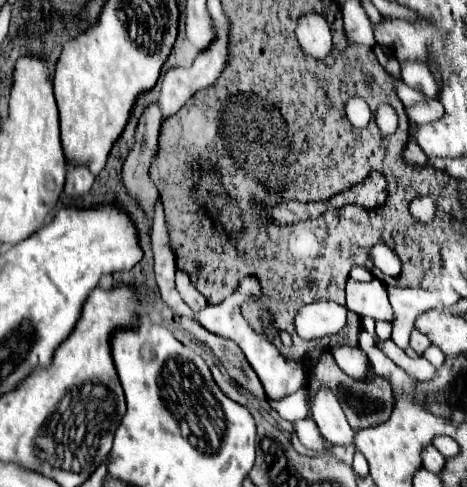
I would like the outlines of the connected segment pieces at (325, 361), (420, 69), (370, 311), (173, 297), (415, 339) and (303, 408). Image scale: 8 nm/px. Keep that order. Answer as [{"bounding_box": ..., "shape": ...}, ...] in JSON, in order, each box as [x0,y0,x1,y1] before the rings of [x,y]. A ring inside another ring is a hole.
[{"bounding_box":[310,352,392,430],"shape":[[[324,352],[324,356],[320,358],[320,362],[312,370],[312,376],[310,376],[310,396],[316,394],[316,388],[320,384],[328,384],[328,388],[332,388],[336,392],[336,396],[340,400],[340,406],[342,406],[342,410],[346,414],[346,420],[348,420],[348,424],[354,430],[382,424],[392,414],[392,386],[390,386],[390,382],[384,380],[384,378],[380,378],[380,376],[376,376],[372,380],[372,384],[370,382],[368,384],[366,382],[352,382],[346,374],[340,374],[340,370],[334,364],[330,352]]]},{"bounding_box":[402,64,440,98],"shape":[[[402,64],[402,80],[410,88],[422,92],[426,98],[438,98],[440,94],[436,78],[428,68],[424,68],[424,64]]]},{"bounding_box":[346,280,394,324],"shape":[[[348,280],[346,296],[350,300],[346,308],[356,312],[358,316],[370,316],[374,320],[384,320],[390,324],[394,322],[394,312],[386,296],[386,286],[380,280],[372,280],[368,284]],[[354,298],[358,298],[358,304]]]},{"bounding_box":[152,196,194,318],"shape":[[[160,196],[156,200],[156,212],[154,212],[152,246],[154,246],[154,272],[156,272],[156,282],[158,282],[162,300],[174,312],[174,316],[194,318],[194,312],[188,308],[188,304],[184,304],[184,300],[180,298],[180,294],[176,290],[176,284],[174,284],[176,260],[174,260],[170,238],[168,238],[168,226],[166,226],[166,218],[164,218],[164,208],[162,208]]]},{"bounding_box":[410,330,430,356],"shape":[[[412,330],[412,334],[410,334],[410,348],[412,348],[418,356],[422,356],[422,352],[424,352],[428,346],[430,346],[430,340],[428,340],[424,334],[418,334],[416,330]]]},{"bounding_box":[270,386,308,420],"shape":[[[302,386],[298,392],[286,396],[284,400],[280,400],[280,404],[272,404],[270,406],[286,420],[298,420],[298,418],[306,418],[308,416],[308,386]]]}]

